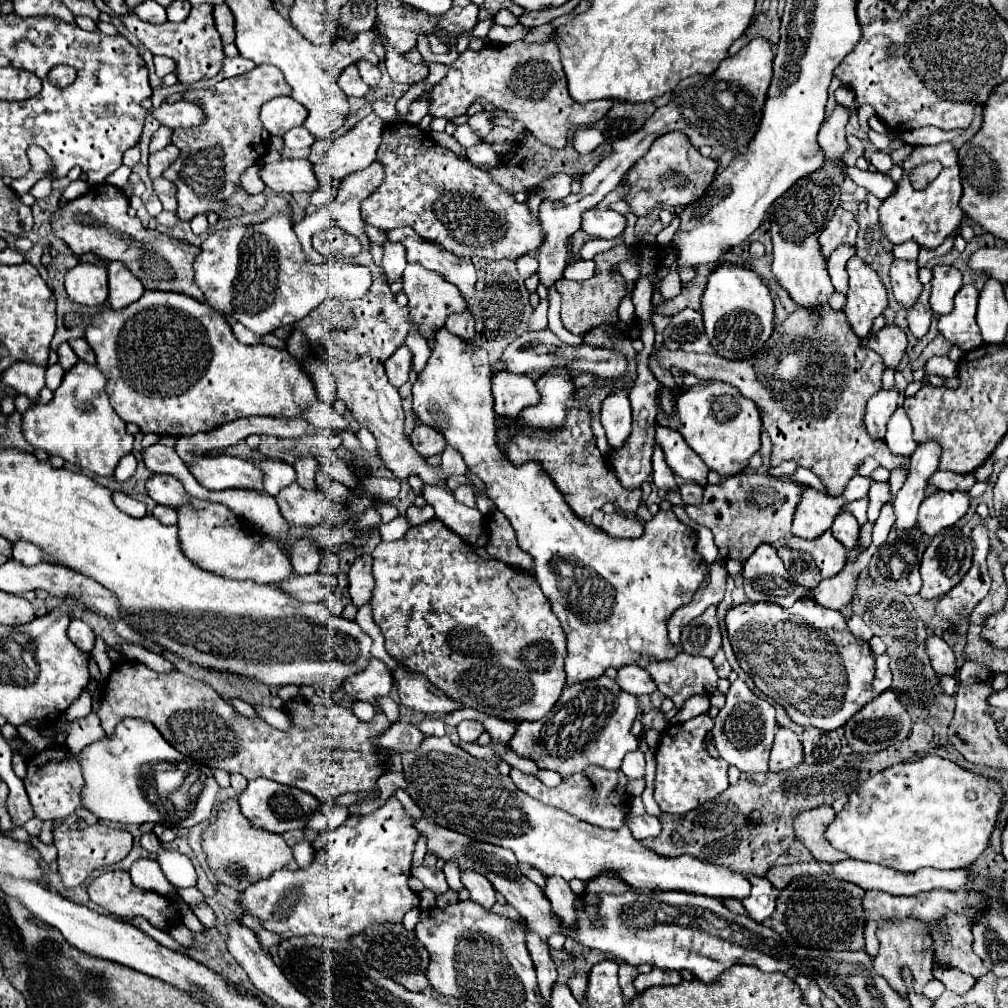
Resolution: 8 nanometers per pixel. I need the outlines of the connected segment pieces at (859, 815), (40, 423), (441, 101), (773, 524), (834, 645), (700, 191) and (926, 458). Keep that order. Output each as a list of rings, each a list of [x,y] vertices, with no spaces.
[[[928,755],[916,763],[892,765],[858,785],[850,793],[844,809],[836,813],[834,821],[826,827],[824,837],[834,849],[848,853],[850,859],[878,863],[900,873],[912,873],[922,867],[964,869],[986,849],[994,821],[1000,813],[1002,795],[1004,793],[994,779],[974,775],[948,759]]]
[[[76,363],[72,369],[68,369],[64,373],[62,385],[54,391],[54,397],[52,397],[50,403],[46,403],[46,405],[32,405],[22,415],[22,433],[24,433],[26,441],[32,447],[44,449],[50,455],[60,455],[64,461],[74,463],[74,465],[82,467],[84,471],[112,477],[118,461],[132,451],[134,437],[126,431],[126,423],[112,409],[112,405],[108,401],[108,395],[104,391],[104,383],[106,383],[106,379],[104,379],[102,371],[98,371],[96,365]]]
[[[554,39],[536,45],[514,41],[508,47],[490,45],[484,47],[482,51],[466,49],[450,65],[448,75],[438,85],[434,85],[430,115],[454,119],[464,115],[470,103],[478,99],[486,99],[494,107],[508,111],[510,117],[522,121],[526,129],[532,131],[540,143],[556,149],[566,147],[568,131],[572,129],[576,131],[580,127],[592,127],[614,105],[614,101],[610,99],[588,101],[580,105],[570,97]]]
[[[740,473],[726,477],[720,485],[706,485],[700,505],[684,505],[686,515],[714,533],[714,543],[724,559],[746,561],[762,543],[780,543],[792,527],[804,483],[790,477]]]
[[[800,599],[790,609],[778,607],[774,603],[742,603],[728,609],[726,631],[742,671],[748,673],[756,687],[764,691],[764,695],[780,703],[786,709],[788,717],[802,727],[814,725],[822,731],[834,731],[838,727],[844,727],[854,713],[858,713],[866,703],[872,701],[872,649],[866,641],[856,639],[850,633],[846,619],[838,611],[826,609],[812,599]]]
[[[670,131],[666,135],[660,135],[652,143],[650,151],[642,159],[638,159],[636,165],[626,173],[622,183],[630,189],[622,199],[630,205],[630,211],[636,217],[648,215],[656,207],[686,207],[704,197],[716,173],[718,161],[702,157],[686,139],[686,135],[682,135],[682,131]]]
[[[924,441],[910,457],[908,477],[894,499],[894,511],[896,511],[894,527],[910,529],[916,525],[918,507],[926,497],[924,491],[928,487],[928,479],[938,471],[940,453],[942,447],[936,441]]]

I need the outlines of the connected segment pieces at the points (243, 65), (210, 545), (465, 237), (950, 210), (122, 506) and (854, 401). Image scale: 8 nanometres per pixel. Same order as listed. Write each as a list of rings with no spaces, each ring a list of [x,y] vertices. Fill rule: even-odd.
[[[226,57],[224,59],[224,67],[222,67],[222,73],[224,73],[224,77],[236,77],[236,75],[242,75],[242,73],[248,73],[248,71],[252,71],[256,65],[252,63],[252,61],[246,61],[244,57],[234,57],[234,59],[230,59],[230,57]]]
[[[190,499],[182,507],[178,507],[176,513],[180,549],[184,557],[200,569],[228,579],[250,579],[268,585],[278,583],[294,573],[290,559],[278,549],[278,545],[272,539],[266,539],[266,535],[252,531],[246,521],[236,519],[236,515],[226,505]]]
[[[406,121],[388,125],[382,131],[382,143],[378,147],[378,163],[384,167],[384,179],[380,187],[362,201],[362,219],[376,229],[390,231],[396,227],[412,227],[424,239],[430,239],[454,255],[482,257],[482,259],[518,259],[522,255],[532,255],[544,241],[538,215],[534,215],[526,203],[516,203],[516,199],[502,189],[488,171],[460,159],[446,147],[430,141],[426,133]]]
[[[938,143],[932,147],[926,145],[918,145],[912,149],[910,157],[902,163],[902,179],[896,185],[896,191],[882,201],[880,205],[880,223],[886,231],[886,237],[894,243],[900,245],[904,241],[914,241],[920,247],[928,247],[934,249],[938,247],[946,237],[954,235],[962,223],[962,209],[958,205],[960,195],[962,195],[962,185],[960,185],[960,177],[958,177],[958,157],[956,157],[956,149],[952,147],[952,143]],[[928,161],[940,161],[942,163],[942,171],[940,175],[926,185],[926,189],[916,191],[910,185],[910,171],[912,167],[920,165],[920,163],[928,163]]]
[[[114,491],[114,503],[120,511],[124,511],[130,517],[144,517],[146,515],[146,505],[122,491]]]
[[[830,305],[814,309],[798,307],[774,329],[766,347],[748,361],[726,361],[716,353],[694,355],[666,347],[652,355],[664,369],[684,367],[684,371],[698,379],[724,381],[736,387],[746,399],[752,399],[772,439],[772,465],[796,461],[800,467],[818,475],[834,497],[844,493],[866,457],[874,457],[888,471],[900,467],[904,461],[908,463],[906,457],[890,453],[884,441],[872,439],[862,421],[866,401],[874,391],[882,389],[886,365],[878,353],[866,351],[860,345],[846,315],[834,311]]]

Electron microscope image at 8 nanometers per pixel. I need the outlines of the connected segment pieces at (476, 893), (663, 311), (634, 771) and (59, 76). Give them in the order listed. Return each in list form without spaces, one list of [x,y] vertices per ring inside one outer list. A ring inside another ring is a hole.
[[[460,869],[460,875],[462,875],[464,887],[470,891],[472,901],[480,903],[486,909],[490,909],[496,903],[496,889],[484,875],[472,869]]]
[[[696,275],[688,285],[682,287],[680,295],[676,295],[674,299],[668,299],[666,303],[660,303],[658,307],[652,307],[652,313],[660,313],[660,315],[674,315],[686,307],[692,307],[696,311],[700,311],[700,297],[706,289],[706,277]]]
[[[636,749],[636,751],[628,753],[628,755],[624,757],[624,763],[622,763],[620,769],[626,771],[626,777],[628,777],[628,779],[640,779],[640,777],[644,777],[645,759],[642,751]]]
[[[60,64],[53,67],[48,73],[48,80],[56,87],[68,87],[76,79],[76,71],[72,67]]]

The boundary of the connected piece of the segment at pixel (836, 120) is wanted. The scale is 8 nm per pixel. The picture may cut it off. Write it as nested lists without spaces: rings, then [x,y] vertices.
[[[836,105],[832,115],[824,121],[824,125],[820,127],[820,133],[818,133],[818,143],[820,147],[824,149],[828,161],[836,167],[840,167],[836,161],[840,161],[842,153],[846,151],[848,143],[846,143],[846,133],[844,133],[844,127],[848,123],[848,109],[842,107],[842,105]]]

